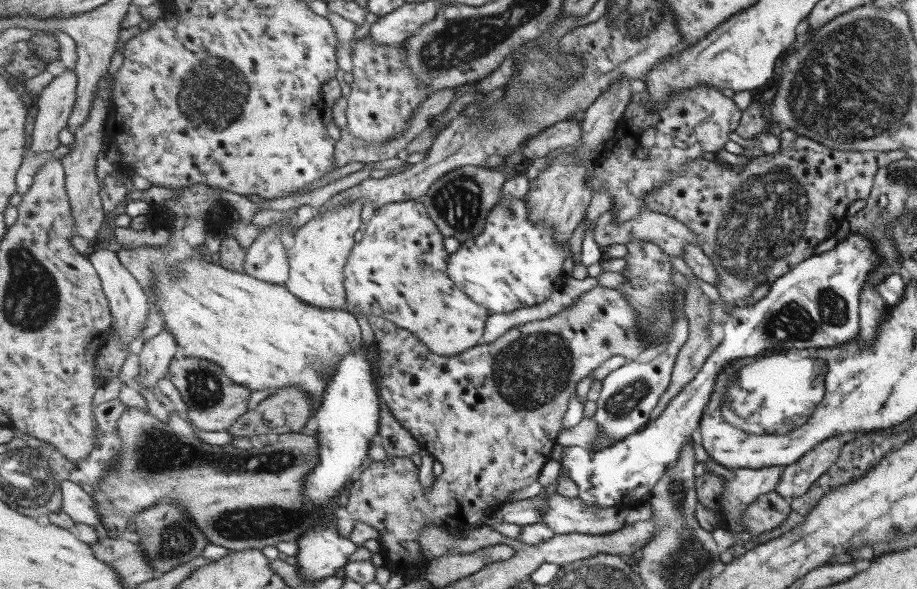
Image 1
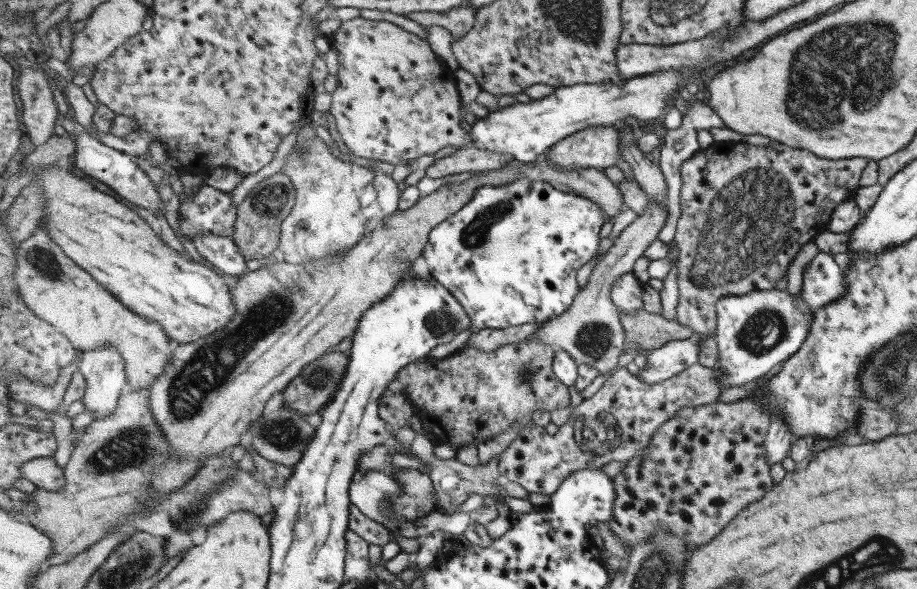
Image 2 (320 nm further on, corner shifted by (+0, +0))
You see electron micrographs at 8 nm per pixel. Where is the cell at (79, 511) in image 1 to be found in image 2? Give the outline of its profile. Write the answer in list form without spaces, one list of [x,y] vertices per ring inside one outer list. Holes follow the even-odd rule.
[[[39,457],[26,462],[22,473],[22,478],[34,483],[37,488],[46,488],[50,491],[60,491],[66,483],[64,468],[59,467],[53,457]]]

